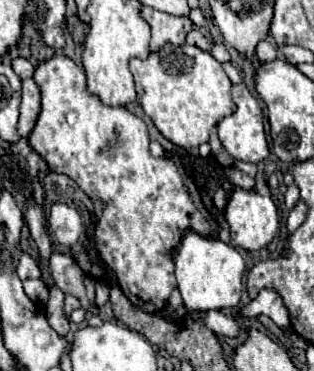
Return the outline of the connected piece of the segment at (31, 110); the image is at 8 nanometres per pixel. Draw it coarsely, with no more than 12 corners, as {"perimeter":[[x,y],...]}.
{"perimeter":[[33,79],[23,81],[19,135],[29,137],[41,111]]}

